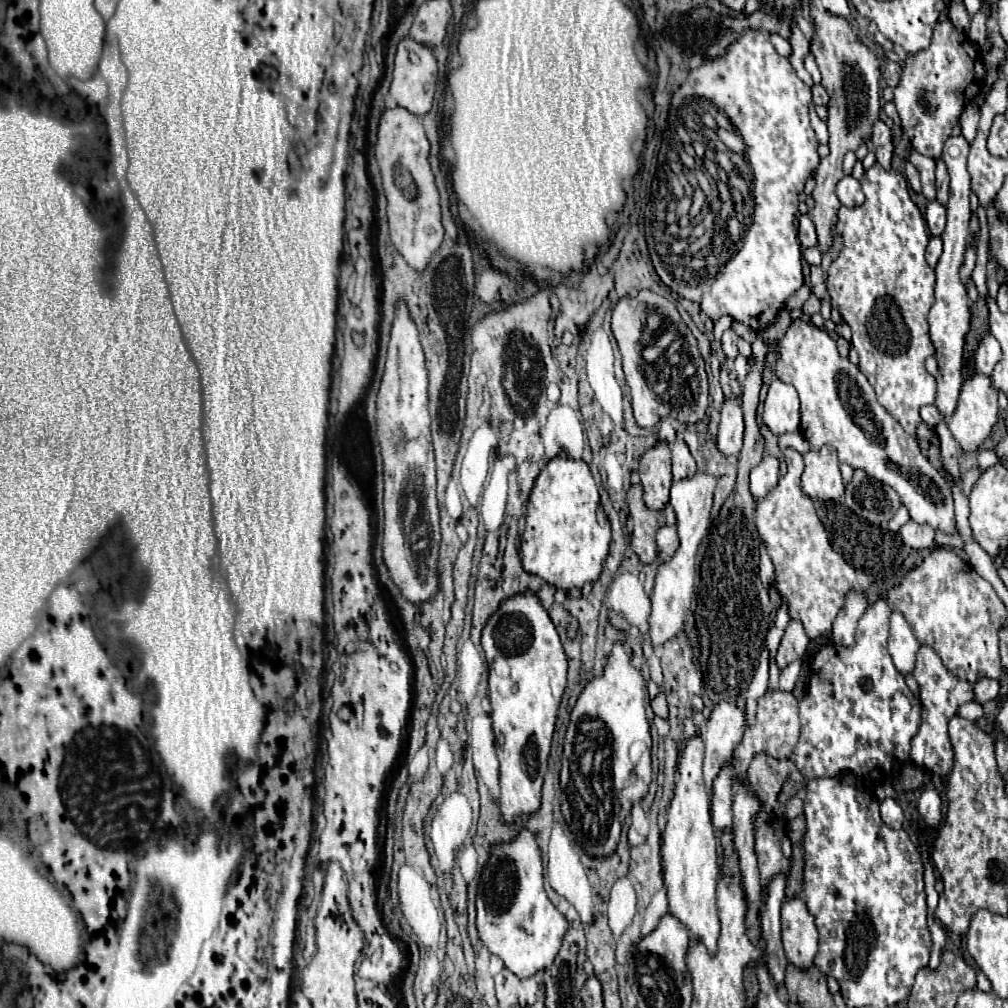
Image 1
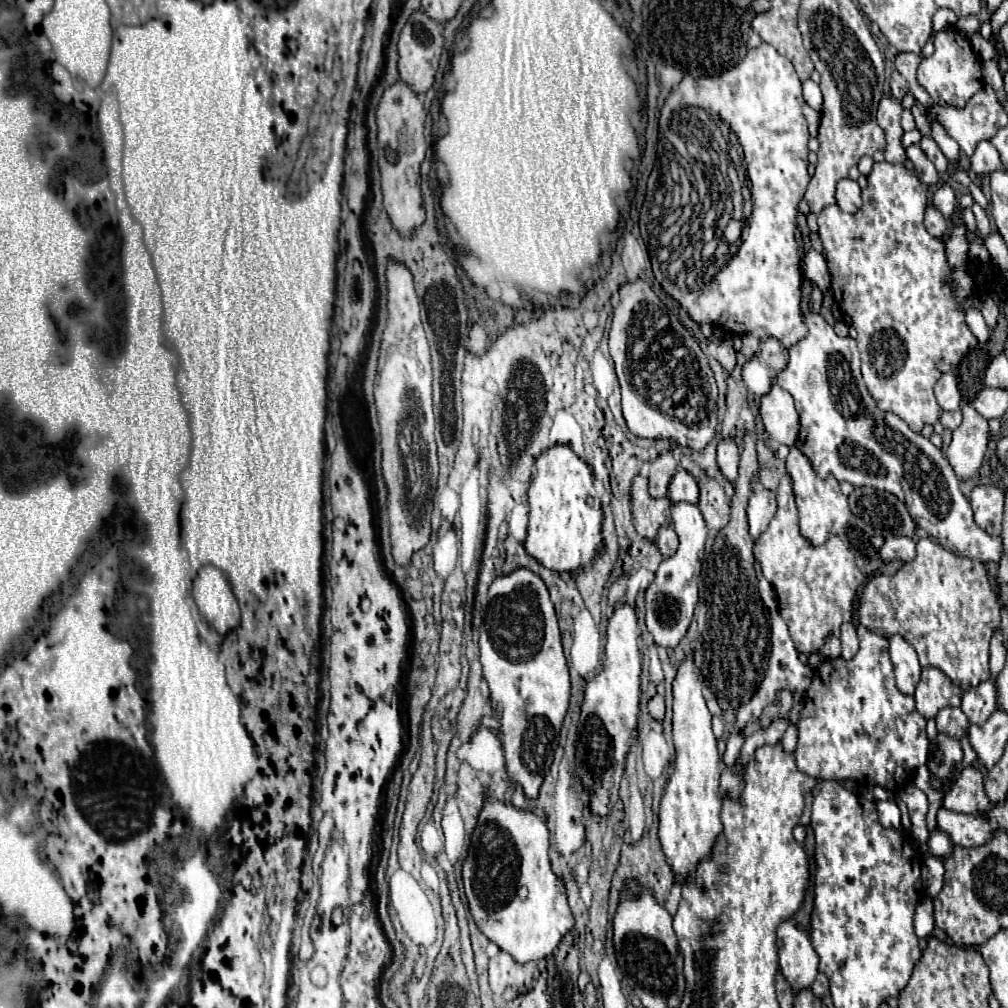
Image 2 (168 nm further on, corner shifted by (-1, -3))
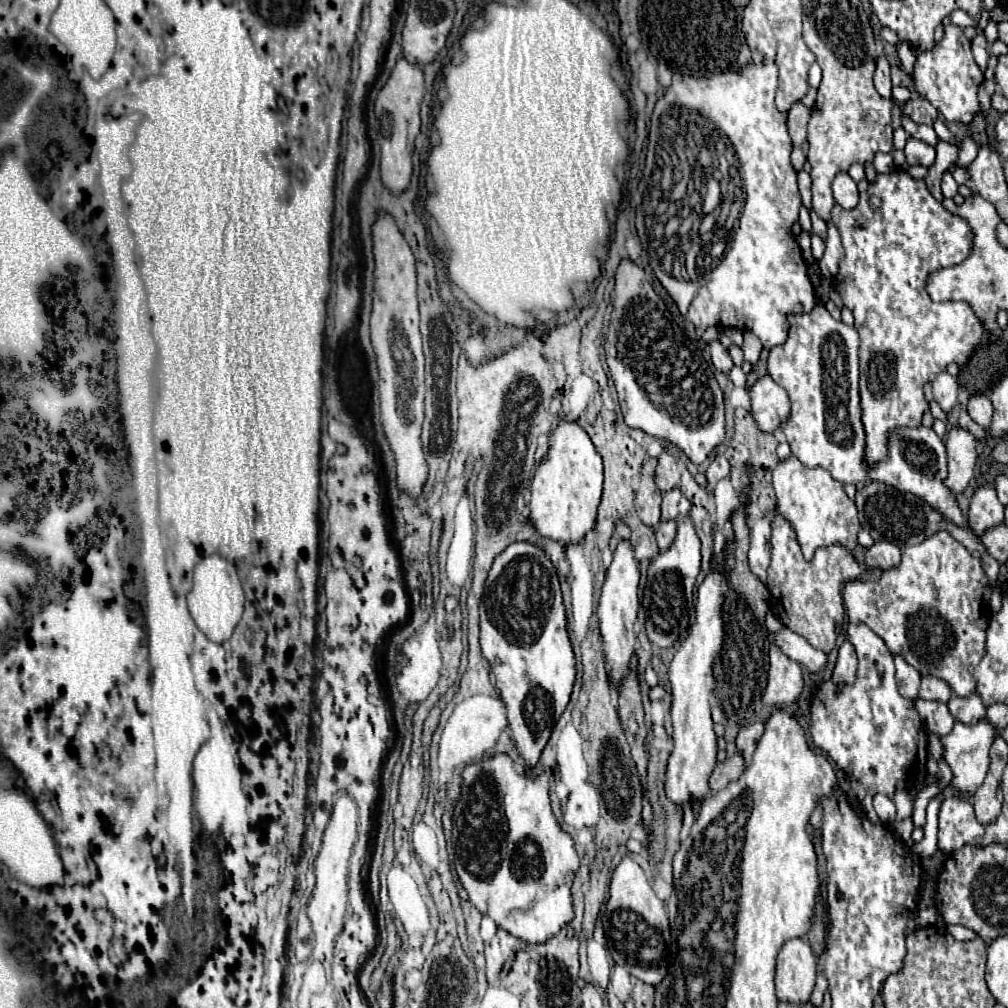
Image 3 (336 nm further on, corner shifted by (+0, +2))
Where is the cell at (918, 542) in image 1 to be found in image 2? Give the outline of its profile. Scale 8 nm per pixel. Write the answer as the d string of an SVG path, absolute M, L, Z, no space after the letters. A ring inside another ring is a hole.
M890 537L880 547L880 557L884 561L892 559L900 559L902 563L912 561L912 557L916 557L916 543L910 537Z

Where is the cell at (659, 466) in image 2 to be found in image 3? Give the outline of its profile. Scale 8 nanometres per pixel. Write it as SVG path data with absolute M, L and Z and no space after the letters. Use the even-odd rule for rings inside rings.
M663 452L659 456L657 464L657 474L655 474L655 484L659 486L661 492L669 492L675 486L679 486L679 468L675 458L669 452Z

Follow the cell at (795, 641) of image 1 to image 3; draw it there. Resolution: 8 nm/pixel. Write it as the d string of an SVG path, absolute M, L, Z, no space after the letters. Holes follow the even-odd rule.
M753 722L749 726L743 726L737 734L737 748L743 752L743 758L745 762L749 764L751 762L751 756L753 756L753 750L757 748L757 742L763 734L763 722Z

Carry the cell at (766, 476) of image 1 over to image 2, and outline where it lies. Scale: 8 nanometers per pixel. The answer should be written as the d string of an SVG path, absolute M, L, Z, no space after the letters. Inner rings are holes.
M760 489L752 493L748 503L748 523L750 523L750 535L756 541L768 527L776 513L776 495L768 489Z

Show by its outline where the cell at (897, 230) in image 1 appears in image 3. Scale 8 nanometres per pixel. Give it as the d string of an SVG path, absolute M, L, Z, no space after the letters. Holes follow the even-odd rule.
M893 170L889 174L881 174L877 172L877 178L875 182L869 184L869 190L867 190L867 196L863 196L859 200L859 204L853 208L853 210L845 210L845 208L839 208L839 204L833 206L831 210L831 220L835 222L835 226L839 228L841 232L841 242L843 242L843 258L839 262L839 274L835 276L835 290L839 292L839 296L843 298L845 306L853 312L855 316L855 330L859 332L861 336L861 346L859 346L859 364L861 364L861 380L859 380L859 392L861 392L861 408L863 408L863 426L867 430L867 448L865 448L865 454L867 454L867 460L869 462L877 462L877 460L883 460L885 454L887 454L887 430L895 428L895 426L909 426L909 428L917 428L921 426L921 418L925 412L929 412L929 402L925 398L925 384L931 382L937 374L941 374L947 364L951 362L957 362L957 364L965 364L969 354L973 352L973 348L979 344L979 340L983 338L983 328L979 324L979 318L975 316L973 308L967 304L967 302L953 302L953 300L947 300L947 302L933 302L931 296L927 296L927 280L931 276L931 272L937 272L939 268L949 268L949 266L955 266L955 264L961 264L969 252L971 252L971 230L967 226L965 220L949 214L929 192L927 192L927 186L925 186L925 180L917 180L913 178L909 172L899 172L899 170ZM869 196L879 196L881 198L881 208L879 210L871 210L869 208Z

